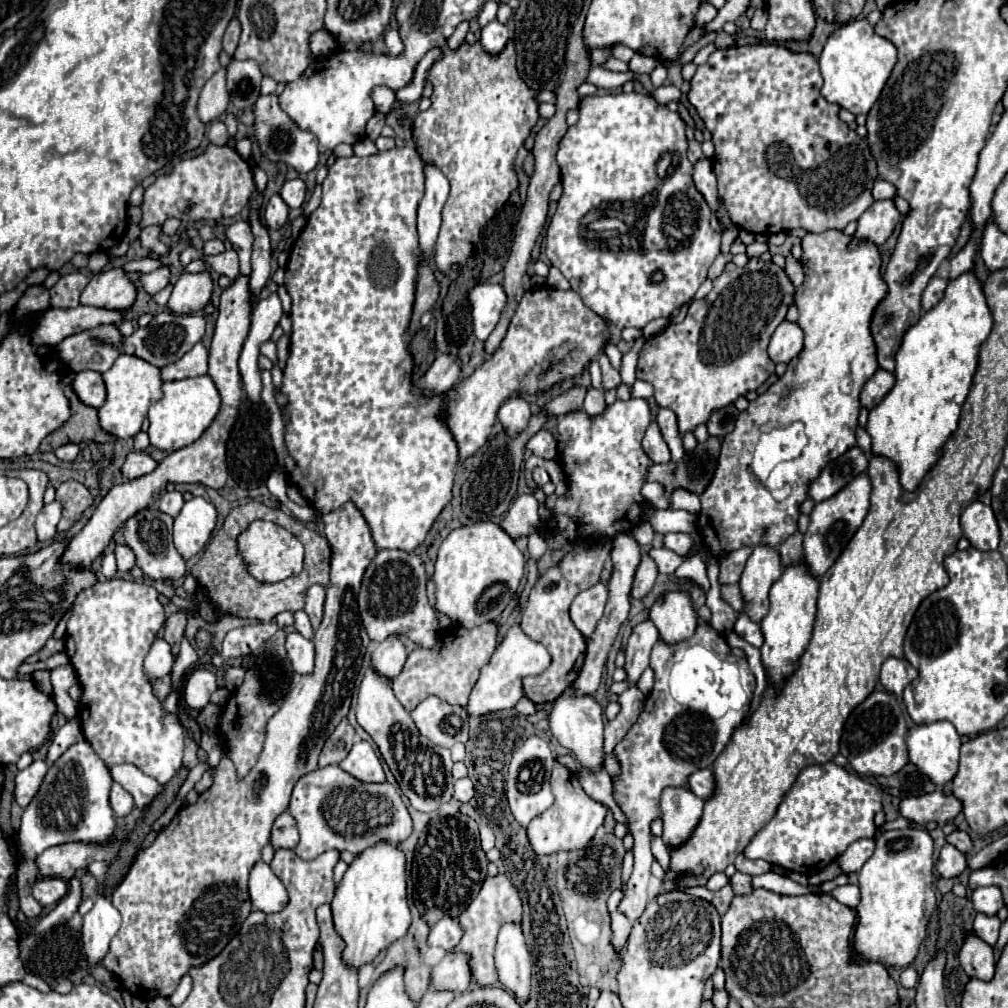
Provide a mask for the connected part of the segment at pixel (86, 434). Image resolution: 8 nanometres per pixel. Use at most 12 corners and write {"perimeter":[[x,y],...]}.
{"perimeter":[[66,387],[72,417],[40,443],[40,451],[80,441],[116,441],[100,427],[98,411]]}

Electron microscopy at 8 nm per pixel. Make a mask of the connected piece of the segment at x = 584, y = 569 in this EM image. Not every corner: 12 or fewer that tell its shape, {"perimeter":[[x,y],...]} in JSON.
{"perimeter":[[610,539],[574,543],[536,579],[520,627],[552,663],[524,677],[536,705],[576,681],[586,641],[568,607],[600,581]]}

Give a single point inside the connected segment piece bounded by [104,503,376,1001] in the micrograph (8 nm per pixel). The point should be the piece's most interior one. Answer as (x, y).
(185, 897)

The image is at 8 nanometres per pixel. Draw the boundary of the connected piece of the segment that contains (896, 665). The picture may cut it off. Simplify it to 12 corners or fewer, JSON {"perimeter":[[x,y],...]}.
{"perimeter":[[888,657],[880,683],[900,695],[918,677],[906,659]]}

